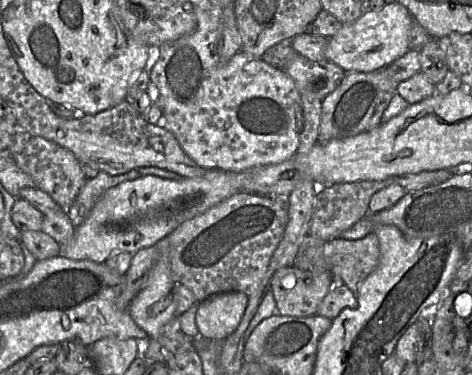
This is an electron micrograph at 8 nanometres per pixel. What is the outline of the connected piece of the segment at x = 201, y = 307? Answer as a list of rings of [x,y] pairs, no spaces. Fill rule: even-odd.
[[[229,291],[198,302],[196,324],[199,334],[222,341],[238,327],[249,303],[249,296],[240,291]]]

